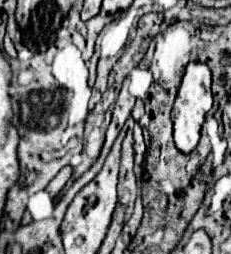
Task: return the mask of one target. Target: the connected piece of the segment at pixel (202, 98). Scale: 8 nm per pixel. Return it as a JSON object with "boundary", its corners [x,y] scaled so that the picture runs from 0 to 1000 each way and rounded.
{"boundary":[[[818,248],[740,445],[758,571],[784,602],[827,602],[853,579],[870,492],[913,421],[913,280],[887,248]]]}

